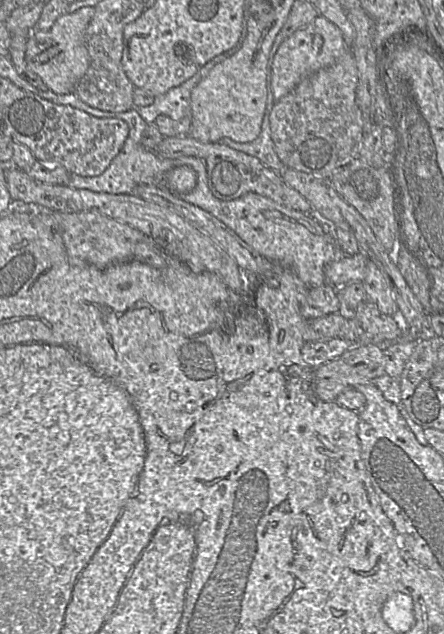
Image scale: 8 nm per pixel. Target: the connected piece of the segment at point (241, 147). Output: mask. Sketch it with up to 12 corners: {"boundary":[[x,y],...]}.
{"boundary":[[266,104],[261,131],[254,141],[239,143],[228,137],[219,142],[252,155],[276,172],[286,167],[272,141]]}

